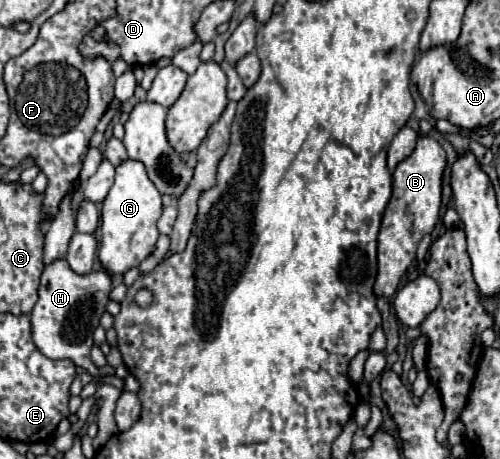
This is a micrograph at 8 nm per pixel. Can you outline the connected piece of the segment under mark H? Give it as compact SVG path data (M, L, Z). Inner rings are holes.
M59 258L47 264L41 276L39 300L31 312L35 346L49 358L55 358L55 360L69 358L77 366L85 368L91 376L97 376L99 370L89 358L89 352L93 346L91 330L99 326L111 288L113 288L111 274L107 270L91 270L87 274L77 274L69 268L65 258Z

